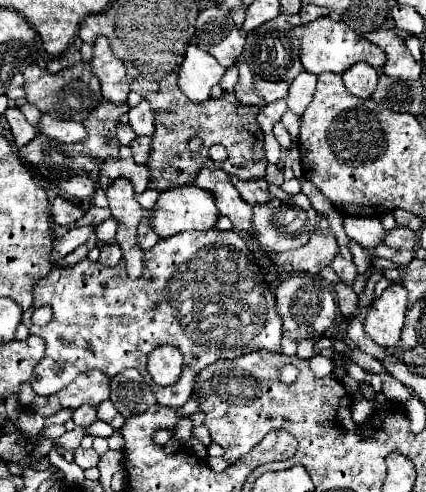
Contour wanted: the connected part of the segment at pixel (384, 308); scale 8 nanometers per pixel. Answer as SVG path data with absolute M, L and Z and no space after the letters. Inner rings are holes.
M394 283L372 301L370 311L364 319L364 331L372 341L382 347L398 347L400 331L406 317L408 293L402 285Z

